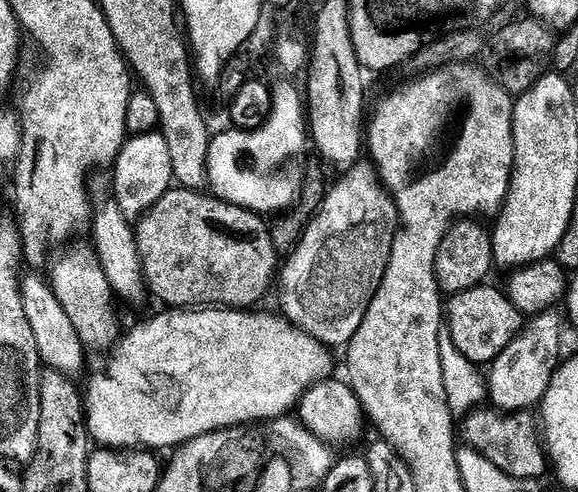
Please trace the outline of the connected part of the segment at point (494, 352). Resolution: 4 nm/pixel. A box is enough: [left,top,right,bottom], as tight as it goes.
[449,283,524,367]

